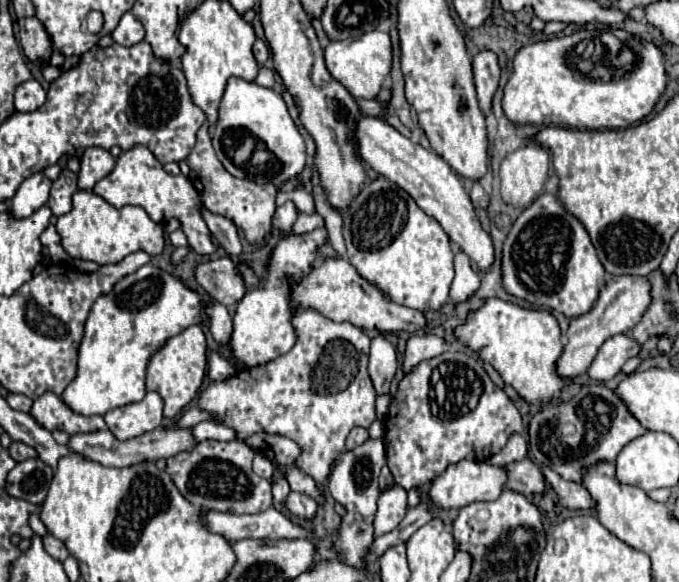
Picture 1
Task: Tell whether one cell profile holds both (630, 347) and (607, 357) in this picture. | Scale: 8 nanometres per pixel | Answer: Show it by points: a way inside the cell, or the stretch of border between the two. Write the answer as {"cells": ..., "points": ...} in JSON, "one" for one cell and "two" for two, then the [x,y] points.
{"cells":"one","points":[[615,345]]}

